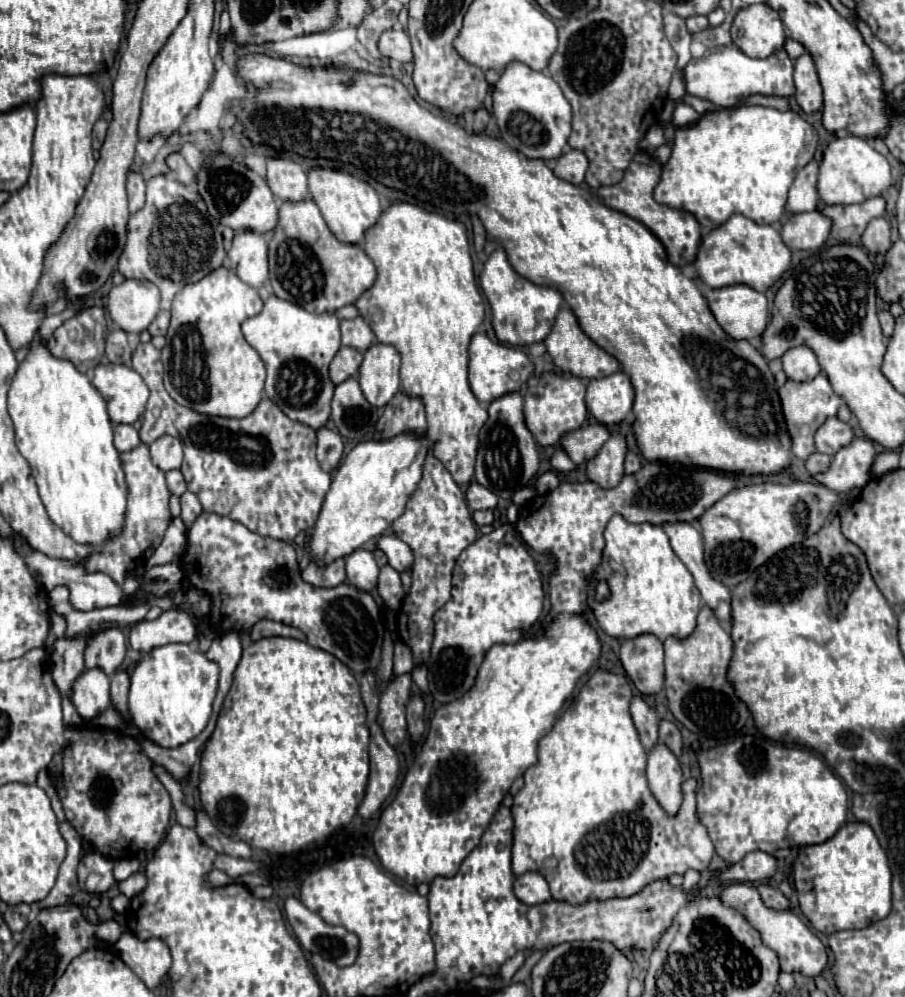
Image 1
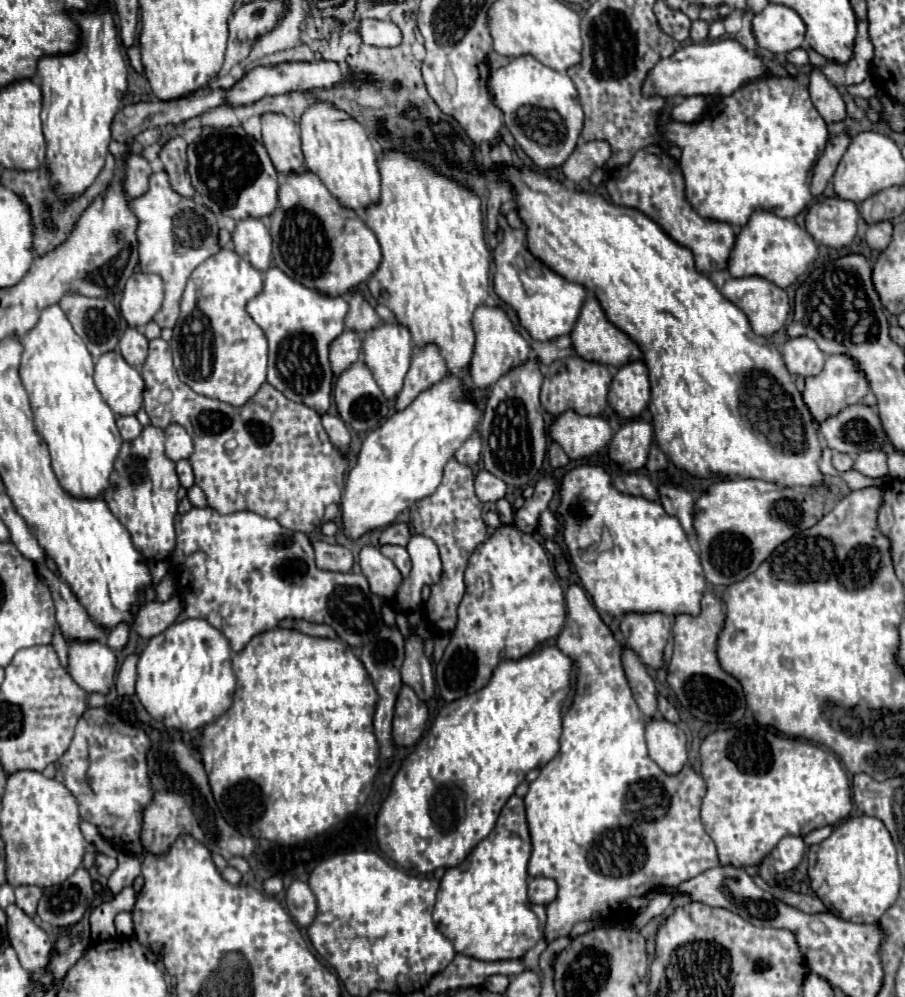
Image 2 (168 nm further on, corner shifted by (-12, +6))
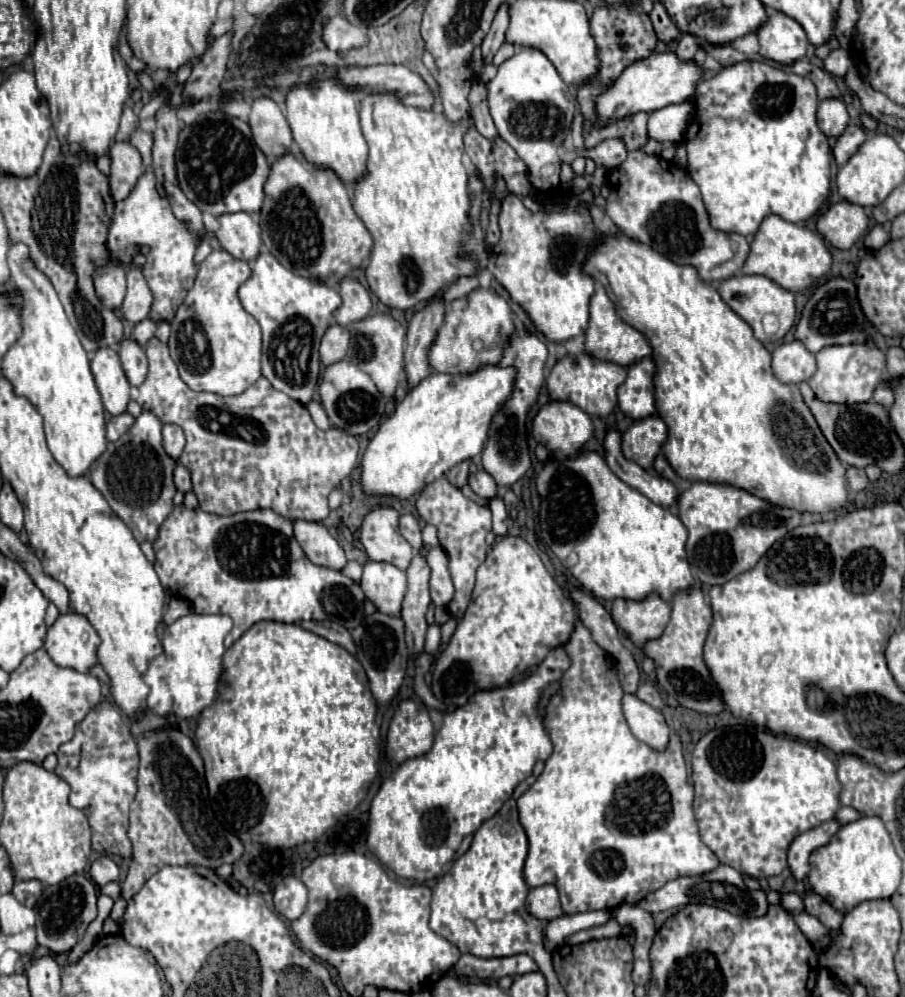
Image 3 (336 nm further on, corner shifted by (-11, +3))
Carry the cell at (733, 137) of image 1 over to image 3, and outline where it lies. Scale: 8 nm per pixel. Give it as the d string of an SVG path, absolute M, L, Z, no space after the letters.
M759 61L735 63L731 67L725 67L715 77L705 79L705 81L699 83L699 87L695 91L695 105L697 105L695 107L695 121L687 129L691 133L687 133L687 137L685 137L687 159L689 159L687 171L689 171L691 179L697 183L697 187L701 189L703 203L707 207L709 221L711 221L711 227L713 229L733 231L733 233L751 237L759 229L759 223L763 221L763 217L767 217L771 213L779 215L781 219L785 219L789 223L801 223L801 221L807 221L809 217L813 217L821 209L821 205L825 203L825 199L829 195L829 175L831 175L829 161L831 161L831 149L829 149L829 141L827 141L825 133L817 127L817 117L815 117L817 103L819 103L819 99L817 99L817 93L815 93L815 85L807 77L801 77L801 75L795 75L795 73L787 73L783 69L775 69L775 67L769 67L769 65L759 63Z

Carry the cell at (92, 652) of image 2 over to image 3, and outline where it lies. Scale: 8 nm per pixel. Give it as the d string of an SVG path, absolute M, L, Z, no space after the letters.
M67 613L59 615L53 627L47 631L45 649L59 667L69 667L77 673L89 673L97 659L97 647L101 639L97 631L83 619L83 615Z

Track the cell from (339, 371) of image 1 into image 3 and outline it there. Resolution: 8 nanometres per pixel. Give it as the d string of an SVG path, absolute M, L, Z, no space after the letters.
M333 323L323 341L321 341L321 363L325 367L333 365L333 363L339 363L347 357L347 349L349 349L349 341L351 341L351 333L345 329L345 327L339 327L337 323Z

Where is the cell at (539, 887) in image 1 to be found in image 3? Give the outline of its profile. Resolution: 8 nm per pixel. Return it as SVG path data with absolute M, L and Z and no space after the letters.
M541 885L541 887L529 889L527 911L541 921L551 921L551 919L561 917L563 911L561 911L557 887L555 885Z

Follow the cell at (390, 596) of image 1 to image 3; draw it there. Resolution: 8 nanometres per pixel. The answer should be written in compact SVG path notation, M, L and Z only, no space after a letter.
M379 507L371 511L361 529L361 543L373 561L393 563L405 571L413 559L411 545L401 537L397 529L399 513L391 507Z

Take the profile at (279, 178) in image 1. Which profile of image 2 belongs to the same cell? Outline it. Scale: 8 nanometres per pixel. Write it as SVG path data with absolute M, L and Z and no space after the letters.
M262 114L262 142L278 172L288 174L290 170L306 170L304 154L300 148L300 130L284 114Z

